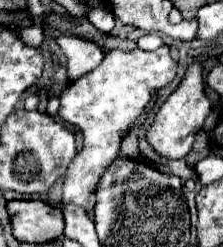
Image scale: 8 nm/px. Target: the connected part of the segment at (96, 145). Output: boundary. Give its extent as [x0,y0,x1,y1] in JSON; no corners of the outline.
[59,46,177,210]

